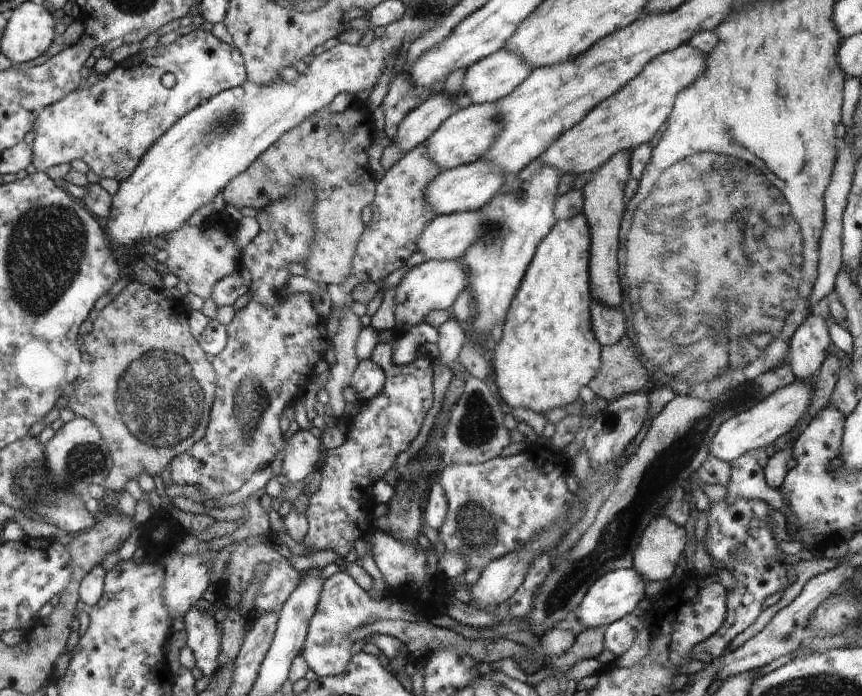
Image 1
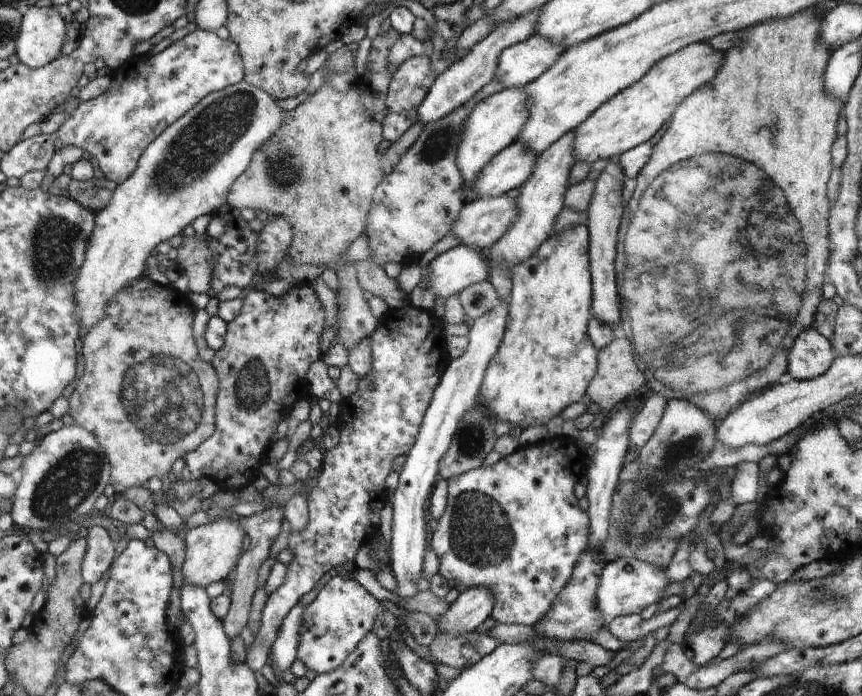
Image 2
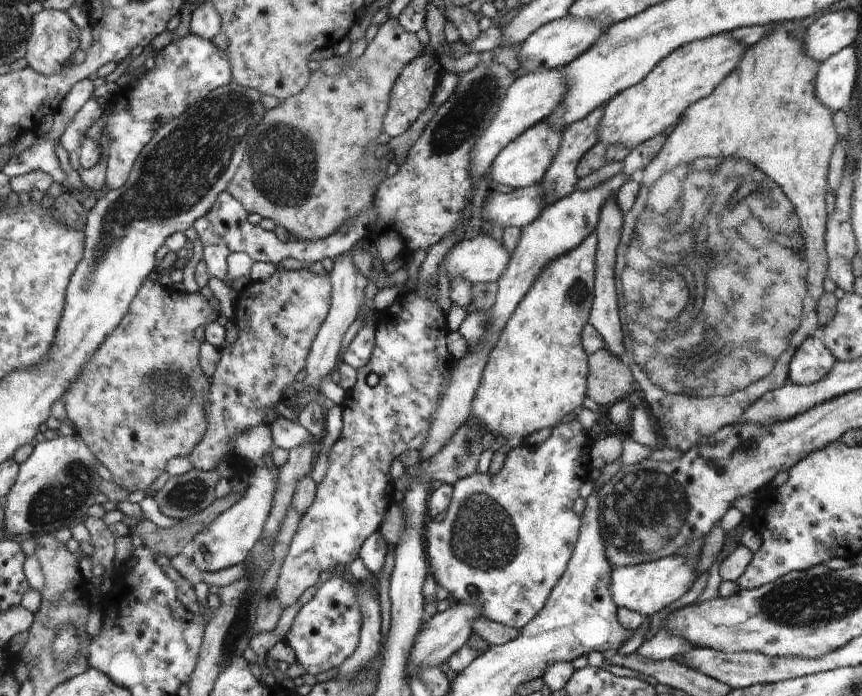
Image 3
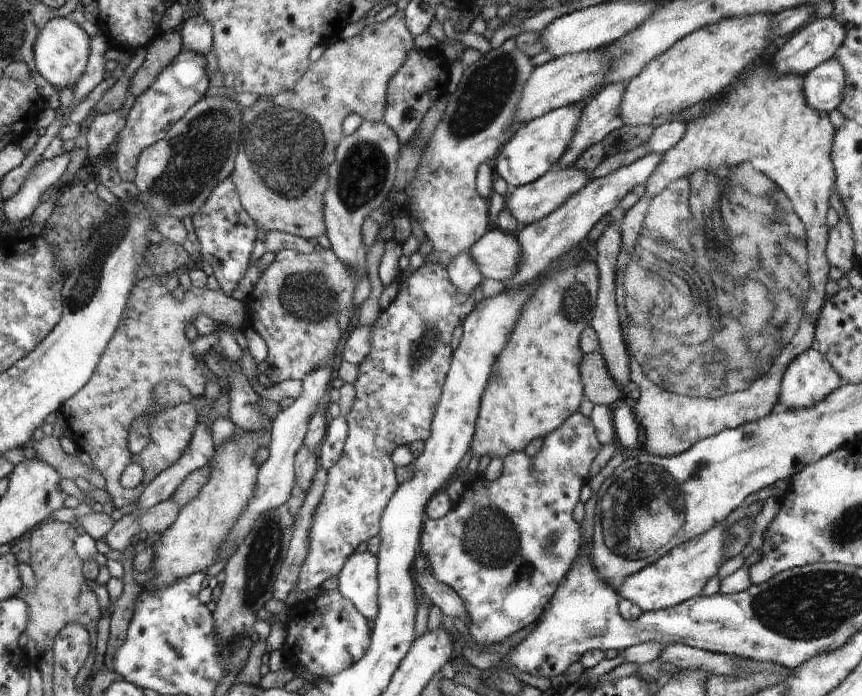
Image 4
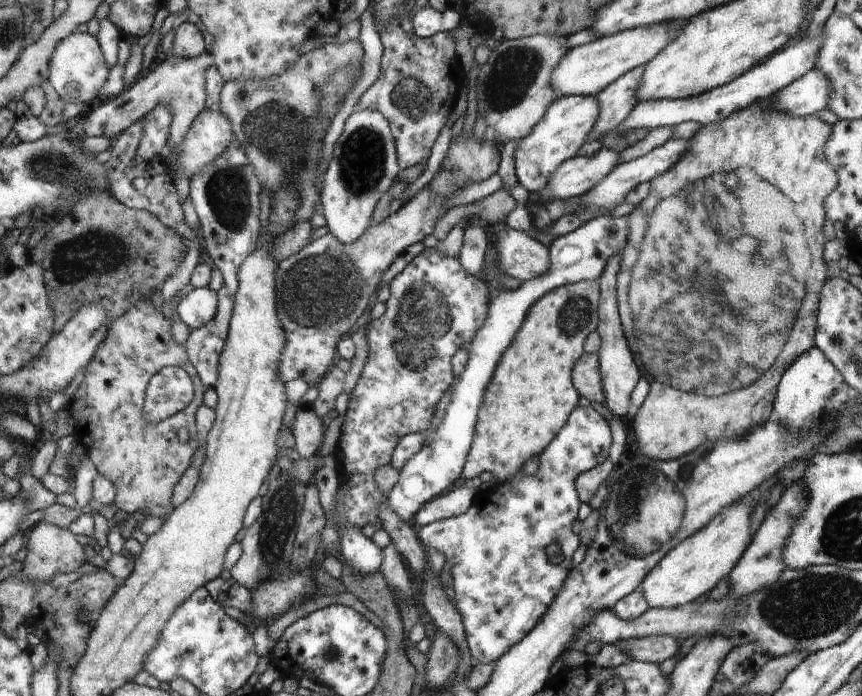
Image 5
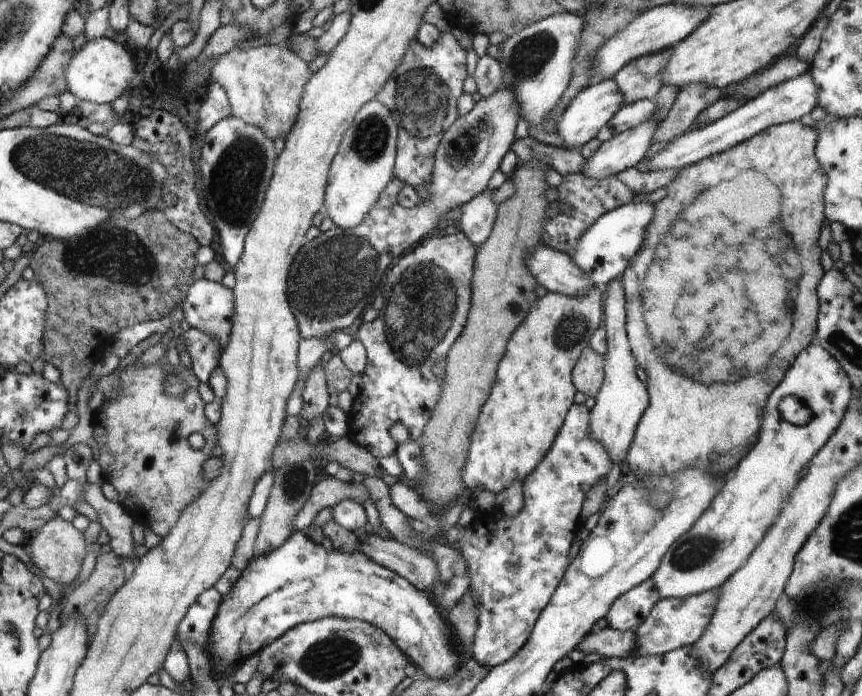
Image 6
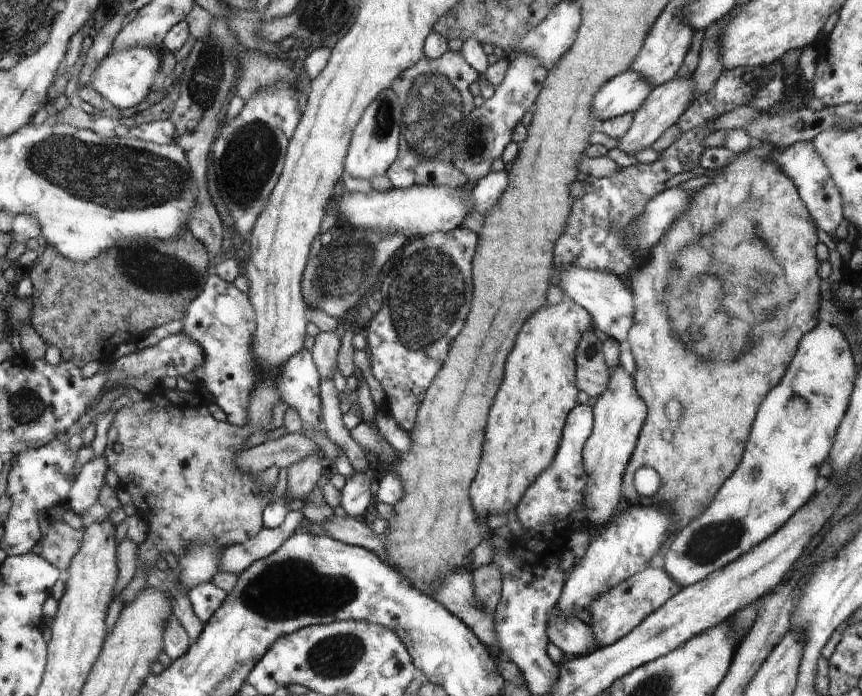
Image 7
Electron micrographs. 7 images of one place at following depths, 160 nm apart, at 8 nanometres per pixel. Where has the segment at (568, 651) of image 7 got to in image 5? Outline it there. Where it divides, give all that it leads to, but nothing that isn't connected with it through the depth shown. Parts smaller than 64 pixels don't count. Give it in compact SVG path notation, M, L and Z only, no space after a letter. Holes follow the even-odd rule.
M654 635L616 641L615 644L623 649L630 659L659 664L673 654L678 654L681 642L670 635Z

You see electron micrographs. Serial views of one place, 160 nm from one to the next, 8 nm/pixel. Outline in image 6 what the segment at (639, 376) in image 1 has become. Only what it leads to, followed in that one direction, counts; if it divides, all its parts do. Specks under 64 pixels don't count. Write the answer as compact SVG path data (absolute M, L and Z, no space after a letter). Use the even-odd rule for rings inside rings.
M589 346L581 352L573 368L573 383L576 390L596 398L604 384L605 357Z

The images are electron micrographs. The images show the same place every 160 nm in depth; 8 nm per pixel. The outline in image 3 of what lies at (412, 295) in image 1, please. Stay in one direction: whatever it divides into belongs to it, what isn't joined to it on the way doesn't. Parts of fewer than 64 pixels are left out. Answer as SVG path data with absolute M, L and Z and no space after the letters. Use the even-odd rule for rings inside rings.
M487 231L457 242L446 256L448 276L474 283L496 283L504 274L510 257L502 244Z

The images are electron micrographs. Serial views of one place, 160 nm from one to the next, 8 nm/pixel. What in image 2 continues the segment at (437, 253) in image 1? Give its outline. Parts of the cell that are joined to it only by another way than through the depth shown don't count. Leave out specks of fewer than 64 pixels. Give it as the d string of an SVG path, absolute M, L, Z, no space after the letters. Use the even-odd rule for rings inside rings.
M503 194L497 197L478 197L472 202L466 200L460 214L461 217L458 217L453 224L452 234L456 238L460 238L464 245L485 252L495 242L500 241L513 225L513 222L517 221L519 208L517 207L517 198Z

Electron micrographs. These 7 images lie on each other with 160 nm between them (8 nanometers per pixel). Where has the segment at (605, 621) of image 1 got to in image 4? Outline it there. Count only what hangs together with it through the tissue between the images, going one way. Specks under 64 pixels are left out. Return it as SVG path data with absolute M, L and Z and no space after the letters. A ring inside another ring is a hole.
M722 523L713 526L701 536L691 538L678 545L670 553L664 554L655 563L645 566L640 573L634 573L618 592L620 597L637 603L643 611L660 610L681 604L688 598L700 596L708 578L712 578L720 570L724 562L724 540L728 538L728 528Z

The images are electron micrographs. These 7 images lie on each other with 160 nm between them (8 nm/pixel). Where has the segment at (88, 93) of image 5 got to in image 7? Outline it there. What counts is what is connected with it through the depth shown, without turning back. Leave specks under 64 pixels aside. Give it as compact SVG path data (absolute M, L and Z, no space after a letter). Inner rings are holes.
M148 47L145 48L115 48L100 62L100 66L92 72L92 86L102 98L109 100L117 109L137 106L148 96L154 76L160 68L160 58Z

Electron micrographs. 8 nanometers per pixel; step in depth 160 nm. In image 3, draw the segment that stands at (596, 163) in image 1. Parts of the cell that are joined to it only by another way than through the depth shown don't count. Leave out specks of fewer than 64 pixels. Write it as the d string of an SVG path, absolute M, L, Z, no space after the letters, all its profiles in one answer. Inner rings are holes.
M720 33L689 42L673 50L644 78L642 82L618 93L605 102L605 110L599 126L599 141L606 146L623 144L630 148L640 145L676 124L685 110L709 97L714 89L733 72L746 54L745 43L732 38L730 33Z

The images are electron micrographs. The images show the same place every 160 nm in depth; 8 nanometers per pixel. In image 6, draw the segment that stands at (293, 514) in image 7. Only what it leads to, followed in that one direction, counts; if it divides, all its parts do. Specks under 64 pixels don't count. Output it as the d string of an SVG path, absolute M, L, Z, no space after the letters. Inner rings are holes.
M330 476L325 477L315 483L310 496L293 516L293 530L305 532L323 508L332 508L346 499L354 499L362 504L366 497L369 497L369 494L363 482L355 484Z

